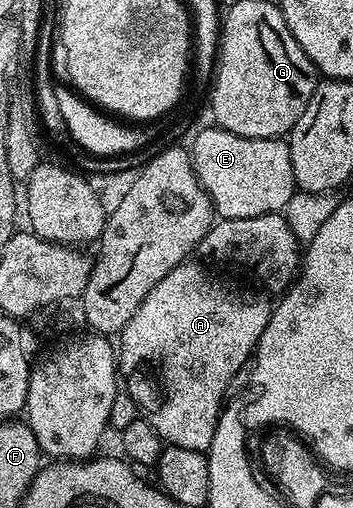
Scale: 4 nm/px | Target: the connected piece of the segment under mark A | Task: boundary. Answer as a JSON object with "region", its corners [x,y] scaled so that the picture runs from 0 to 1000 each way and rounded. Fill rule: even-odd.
{"region":[[[544,516],[501,522],[414,577],[334,661],[334,711],[357,711],[363,699],[368,742],[408,742],[433,730],[414,742],[431,785],[391,801],[462,870],[586,890],[640,793],[640,762],[674,726],[705,720],[773,598],[759,596],[756,579],[654,565],[609,549],[575,516]]]}

